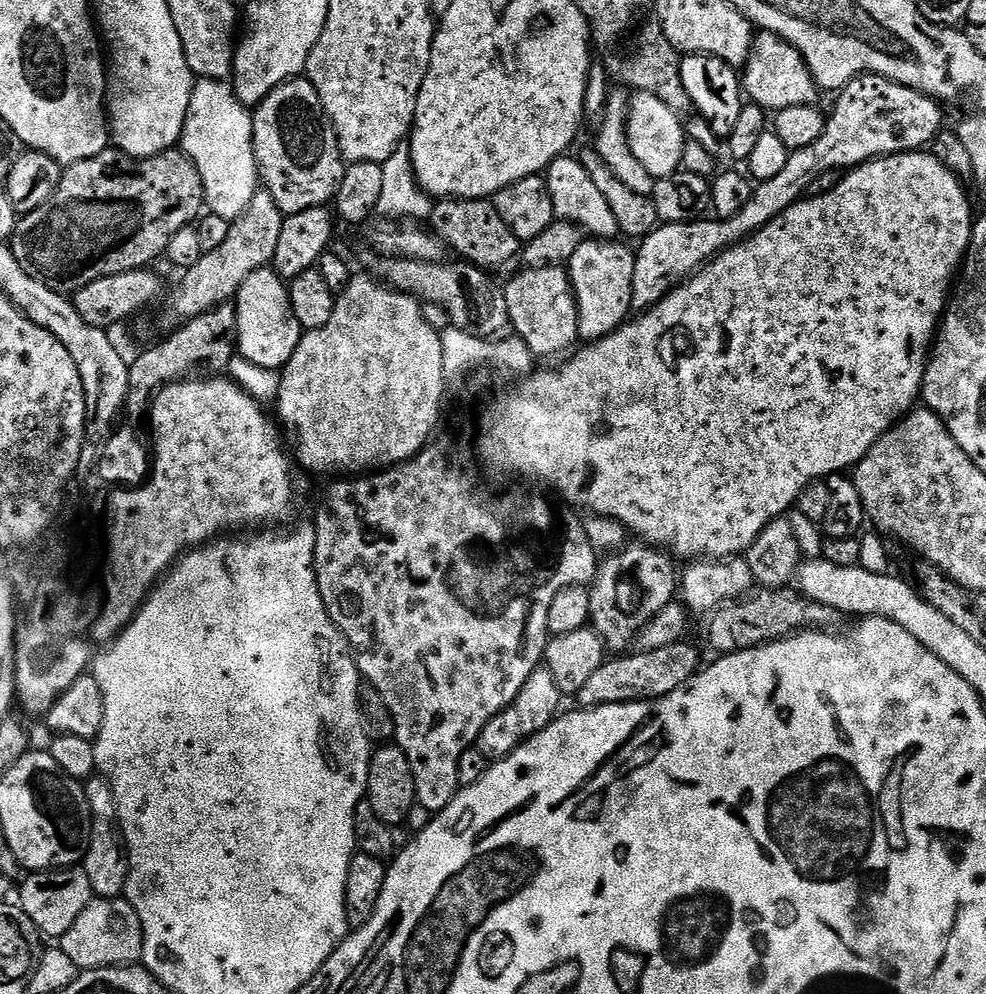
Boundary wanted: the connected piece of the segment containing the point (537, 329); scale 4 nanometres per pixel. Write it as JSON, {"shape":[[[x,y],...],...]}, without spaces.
{"shape":[[[555,264],[541,268],[525,267],[523,271],[509,284],[503,285],[511,331],[530,349],[533,357],[563,357],[577,343],[580,335],[576,295],[572,292],[568,273]]]}

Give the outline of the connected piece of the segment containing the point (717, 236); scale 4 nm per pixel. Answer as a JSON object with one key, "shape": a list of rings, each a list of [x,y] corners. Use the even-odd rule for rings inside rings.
{"shape":[[[856,76],[845,88],[840,89],[835,100],[832,113],[829,111],[824,121],[822,138],[802,150],[789,152],[785,168],[775,178],[759,181],[750,202],[746,202],[746,206],[742,206],[734,218],[701,218],[685,224],[661,223],[639,241],[635,249],[633,309],[654,307],[689,276],[695,276],[719,252],[733,244],[740,244],[747,236],[762,230],[762,226],[774,222],[778,214],[805,199],[814,178],[822,178],[822,174],[827,172],[859,168],[861,164],[879,160],[881,156],[927,149],[945,127],[941,101],[910,86],[887,80],[884,76]]]}

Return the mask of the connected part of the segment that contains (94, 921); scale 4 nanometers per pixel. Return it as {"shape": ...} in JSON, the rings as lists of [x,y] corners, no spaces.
{"shape":[[[93,898],[90,906],[78,914],[74,926],[59,937],[58,946],[74,962],[78,970],[89,972],[99,968],[130,968],[144,959],[142,922],[128,901],[123,898],[102,900]]]}

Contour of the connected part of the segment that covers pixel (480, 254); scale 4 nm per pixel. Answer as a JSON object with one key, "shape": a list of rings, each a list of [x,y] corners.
{"shape":[[[444,198],[432,209],[430,221],[431,231],[443,242],[445,249],[457,252],[461,261],[475,264],[477,268],[493,270],[508,264],[519,257],[522,252],[522,242],[502,222],[502,214],[498,214],[495,203],[491,199],[457,200]]]}

